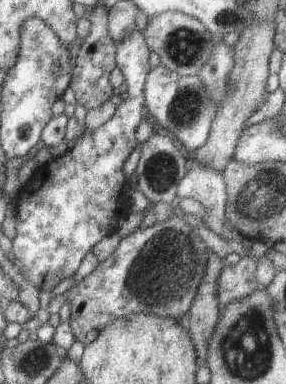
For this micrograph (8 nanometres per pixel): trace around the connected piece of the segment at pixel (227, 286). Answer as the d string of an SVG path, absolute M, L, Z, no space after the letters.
M241 257L236 264L223 265L216 281L219 312L231 302L248 296L261 286L255 279L255 261Z

